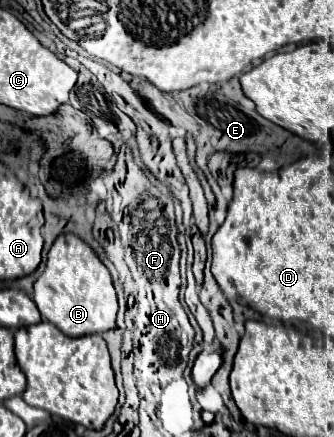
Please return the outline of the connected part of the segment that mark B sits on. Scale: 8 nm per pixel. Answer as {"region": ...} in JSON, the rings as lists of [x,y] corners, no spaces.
{"region":[[[62,233],[48,251],[46,269],[34,283],[34,303],[50,323],[72,337],[104,333],[116,327],[118,299],[112,277],[92,247],[72,233]]]}

